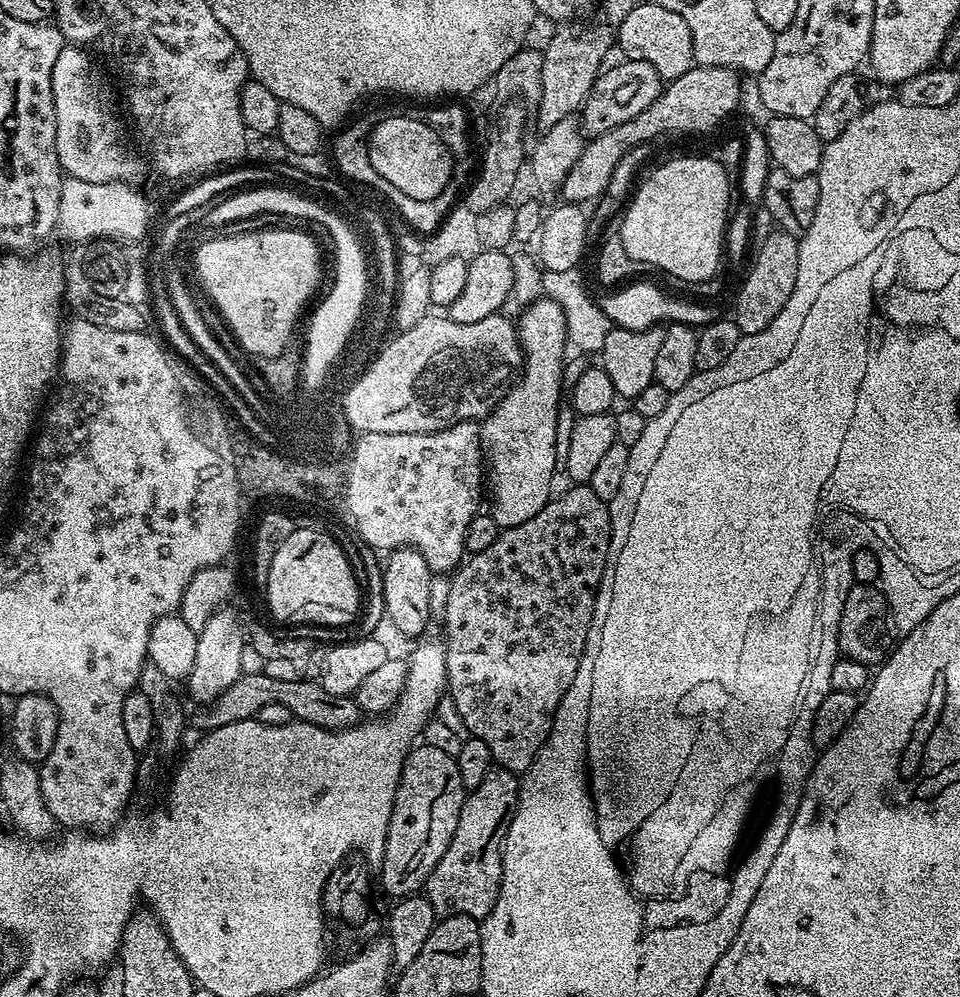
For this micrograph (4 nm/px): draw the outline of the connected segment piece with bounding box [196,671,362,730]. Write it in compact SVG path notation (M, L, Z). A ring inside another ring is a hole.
M264 671L249 676L241 675L216 700L211 701L196 716L196 724L200 730L211 730L230 726L234 722L242 722L255 718L258 710L270 702L282 702L286 710L297 721L313 724L319 728L351 728L361 719L362 713L352 696L335 696L330 694L315 680L306 682L282 682L279 678L270 678Z

